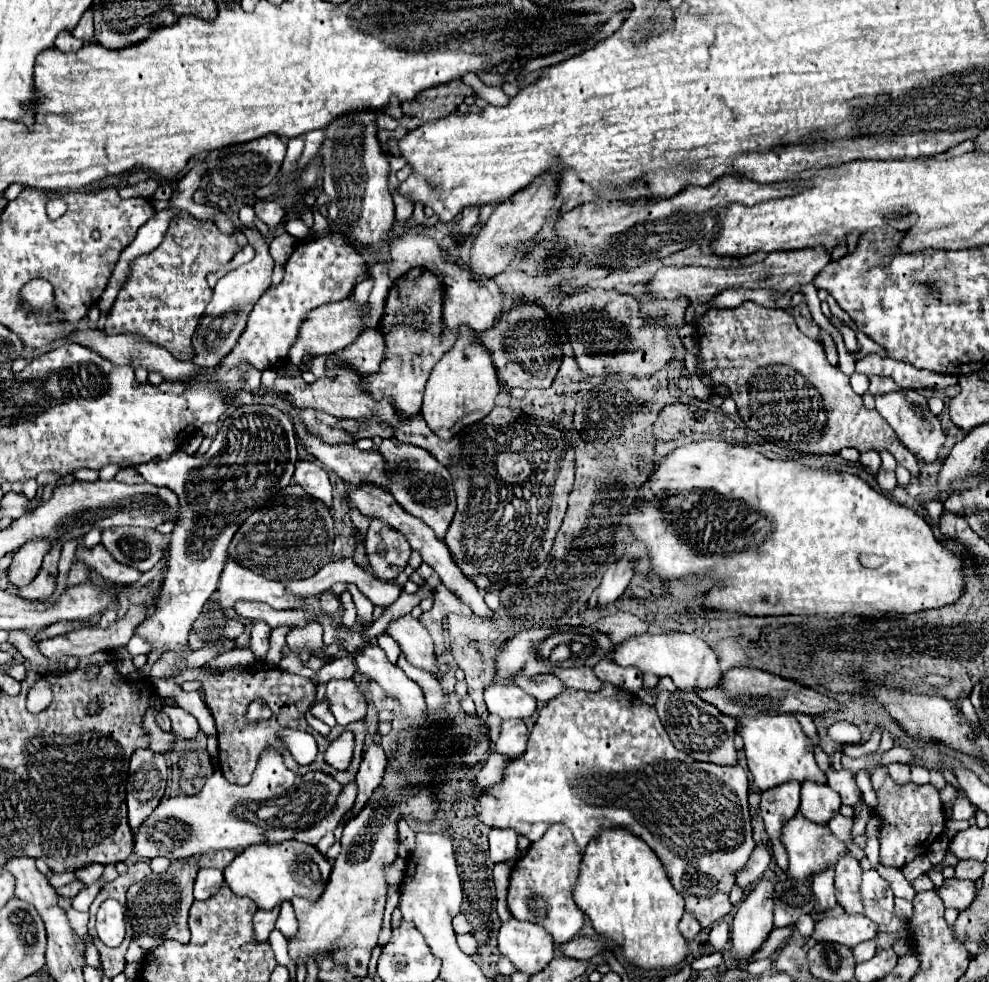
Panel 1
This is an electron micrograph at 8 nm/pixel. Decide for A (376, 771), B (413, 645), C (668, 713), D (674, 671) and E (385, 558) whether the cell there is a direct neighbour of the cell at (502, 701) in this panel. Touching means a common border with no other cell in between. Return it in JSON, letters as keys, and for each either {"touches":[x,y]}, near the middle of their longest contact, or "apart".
{"A":"apart","B":"apart","C":"apart","D":"apart","E":"apart"}

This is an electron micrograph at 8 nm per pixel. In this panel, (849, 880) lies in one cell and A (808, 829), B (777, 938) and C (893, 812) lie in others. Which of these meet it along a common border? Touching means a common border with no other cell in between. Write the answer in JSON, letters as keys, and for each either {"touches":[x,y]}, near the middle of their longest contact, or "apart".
{"A":{"touches":[837,858]},"B":"apart","C":"apart"}

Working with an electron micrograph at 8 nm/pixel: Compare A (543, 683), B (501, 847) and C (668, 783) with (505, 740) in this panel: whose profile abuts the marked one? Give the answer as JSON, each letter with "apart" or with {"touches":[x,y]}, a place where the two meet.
{"A":"apart","B":"apart","C":{"touches":[525,749]}}

